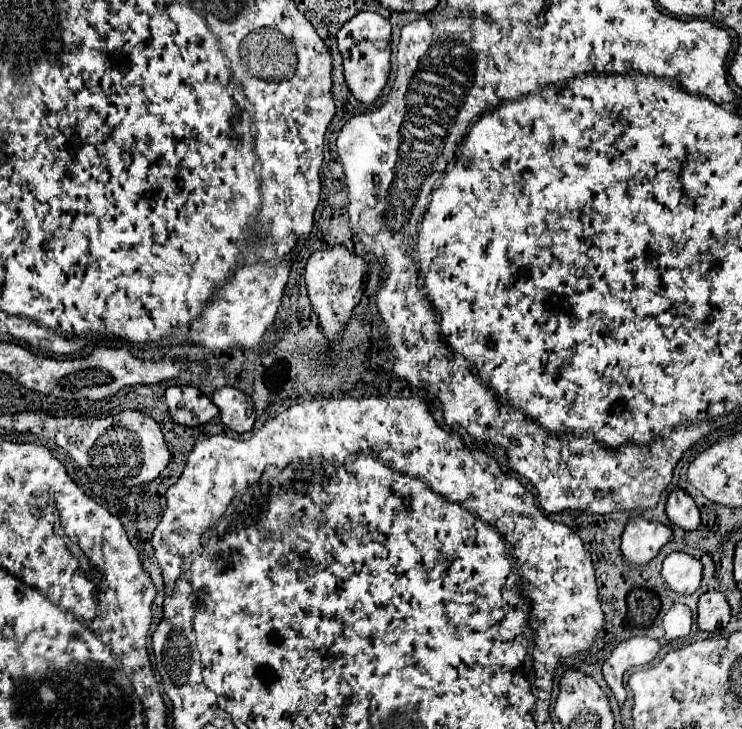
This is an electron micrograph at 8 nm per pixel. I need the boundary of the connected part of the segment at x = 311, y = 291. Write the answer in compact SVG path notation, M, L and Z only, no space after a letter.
M332 246L324 250L316 250L306 264L306 286L308 286L308 298L314 306L314 312L320 320L320 328L324 330L326 338L336 340L338 334L346 328L346 322L354 310L354 306L360 302L364 286L368 280L368 264L364 258L358 258L352 250L346 246Z

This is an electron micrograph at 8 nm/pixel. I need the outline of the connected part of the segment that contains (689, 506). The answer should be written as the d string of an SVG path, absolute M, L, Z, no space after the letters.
M672 490L666 504L666 514L672 524L682 526L684 530L696 530L700 526L700 512L696 502L684 490Z

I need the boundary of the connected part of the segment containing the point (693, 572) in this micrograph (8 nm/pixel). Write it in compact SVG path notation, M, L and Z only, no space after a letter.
M672 552L664 558L662 576L666 584L678 594L692 594L702 580L702 564L684 552Z

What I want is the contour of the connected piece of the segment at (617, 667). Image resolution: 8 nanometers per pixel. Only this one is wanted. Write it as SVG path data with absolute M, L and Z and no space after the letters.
M634 636L634 638L620 642L614 648L614 652L610 654L610 658L602 664L604 678L606 678L608 686L612 688L614 696L620 704L626 698L626 690L624 690L624 684L622 684L624 672L634 668L634 666L650 664L656 658L658 650L660 650L658 640L648 638L648 636Z

